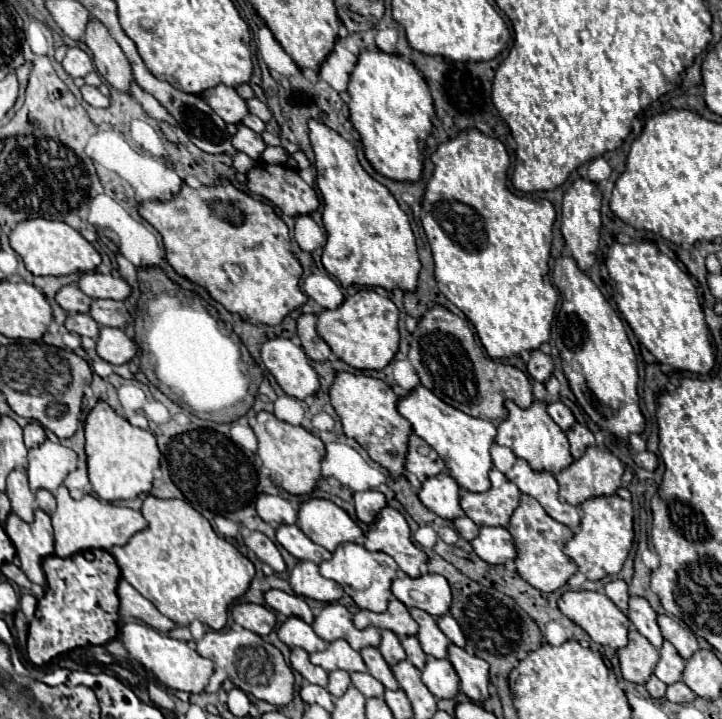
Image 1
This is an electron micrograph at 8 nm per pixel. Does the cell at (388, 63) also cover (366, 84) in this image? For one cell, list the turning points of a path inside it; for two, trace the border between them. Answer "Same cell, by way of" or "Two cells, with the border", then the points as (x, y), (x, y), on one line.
Same cell, by way of (372, 84)

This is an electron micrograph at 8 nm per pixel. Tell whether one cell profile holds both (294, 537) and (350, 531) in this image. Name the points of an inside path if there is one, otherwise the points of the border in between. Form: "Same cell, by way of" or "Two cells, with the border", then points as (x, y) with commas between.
Two cells, with the border (297, 523), (308, 538), (313, 539), (315, 543), (323, 546), (331, 553)

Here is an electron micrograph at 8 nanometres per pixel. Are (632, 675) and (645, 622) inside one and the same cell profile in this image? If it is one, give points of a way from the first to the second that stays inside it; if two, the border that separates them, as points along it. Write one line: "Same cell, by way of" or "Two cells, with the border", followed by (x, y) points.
Two cells, with the border (632, 628), (638, 630), (638, 632), (640, 632), (642, 636), (645, 636), (656, 648), (659, 649)

